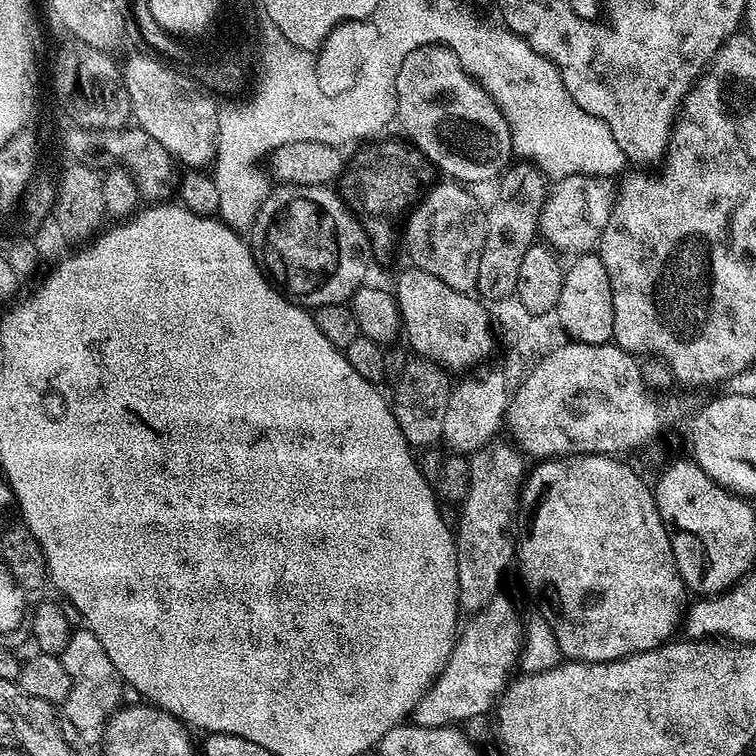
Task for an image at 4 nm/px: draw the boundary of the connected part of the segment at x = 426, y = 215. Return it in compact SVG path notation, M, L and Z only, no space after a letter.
M444 183L448 184L429 187L420 203L407 213L408 225L402 228L402 244L408 247L412 259L409 261L415 267L434 274L434 278L442 278L454 290L472 294L477 291L478 262L487 242L486 208L468 193L471 191L463 183Z

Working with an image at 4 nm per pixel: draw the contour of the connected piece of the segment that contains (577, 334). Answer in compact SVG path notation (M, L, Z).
M599 255L577 256L564 269L562 294L554 311L561 320L565 337L578 343L607 344L614 334L614 298L610 290L610 278Z

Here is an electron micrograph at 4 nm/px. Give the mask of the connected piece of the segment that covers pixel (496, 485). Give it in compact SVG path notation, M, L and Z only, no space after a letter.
M491 442L473 452L468 460L468 493L462 501L460 525L455 525L458 598L461 609L475 614L497 599L500 579L514 564L512 515L518 512L526 479L525 457L511 443Z

